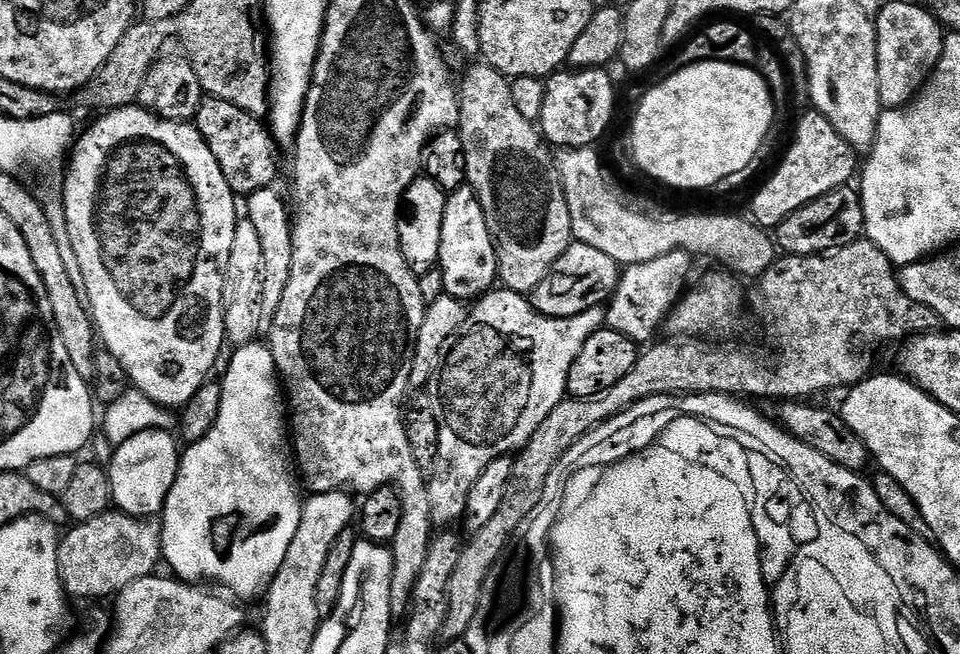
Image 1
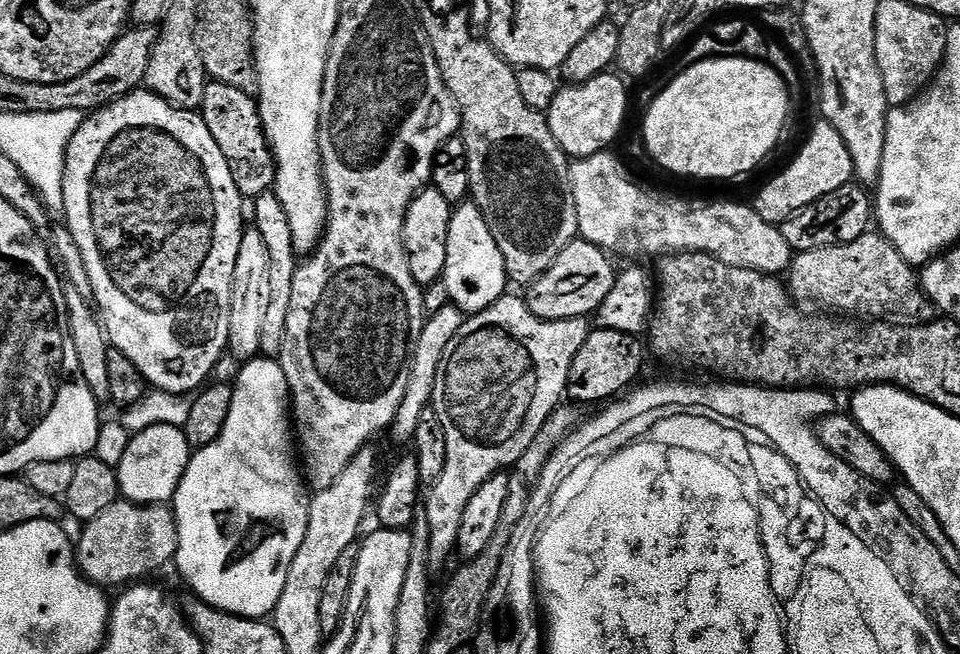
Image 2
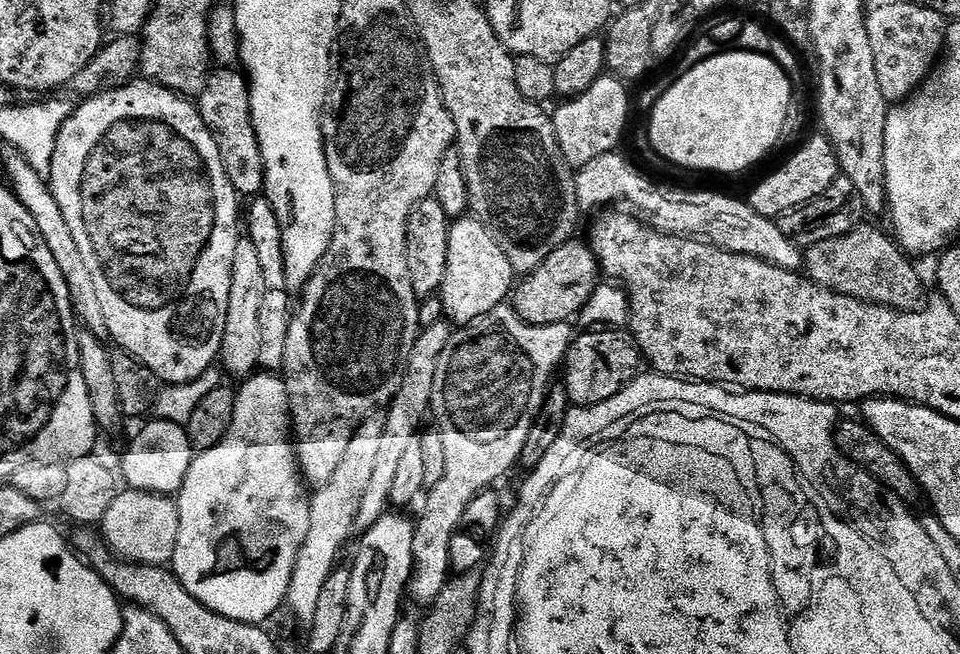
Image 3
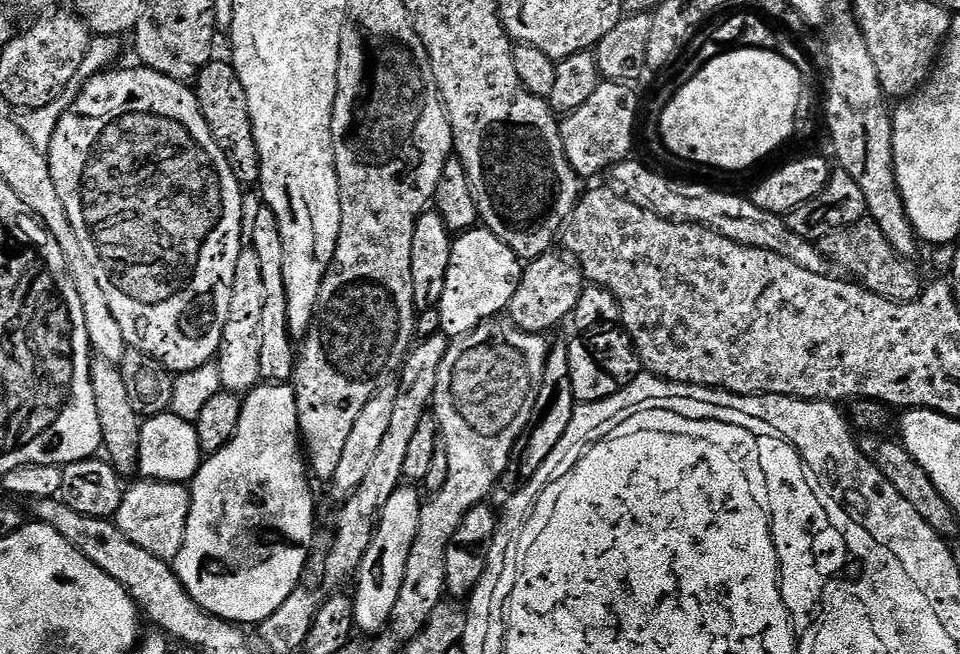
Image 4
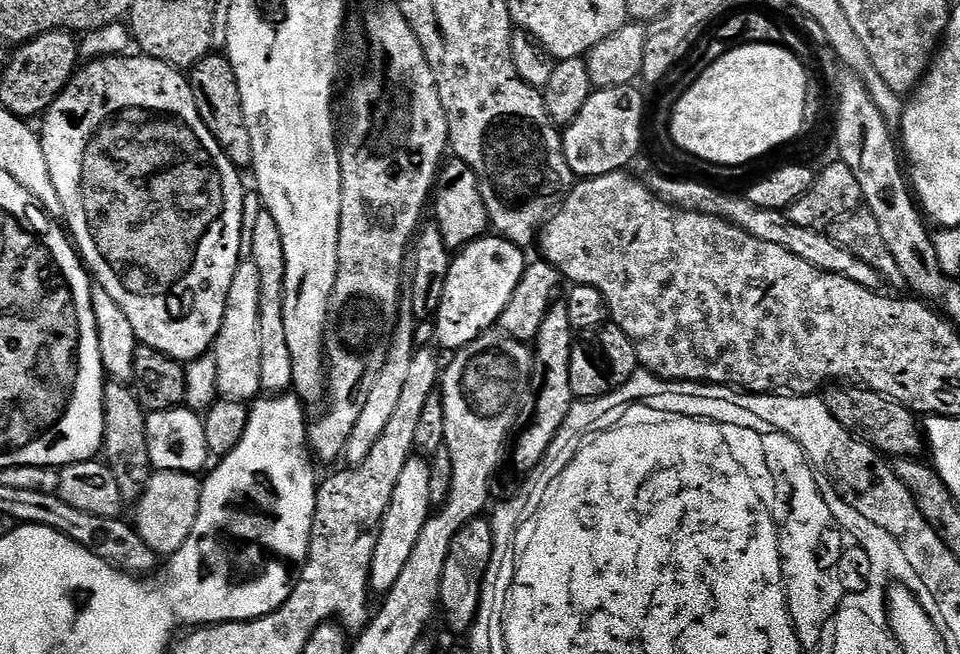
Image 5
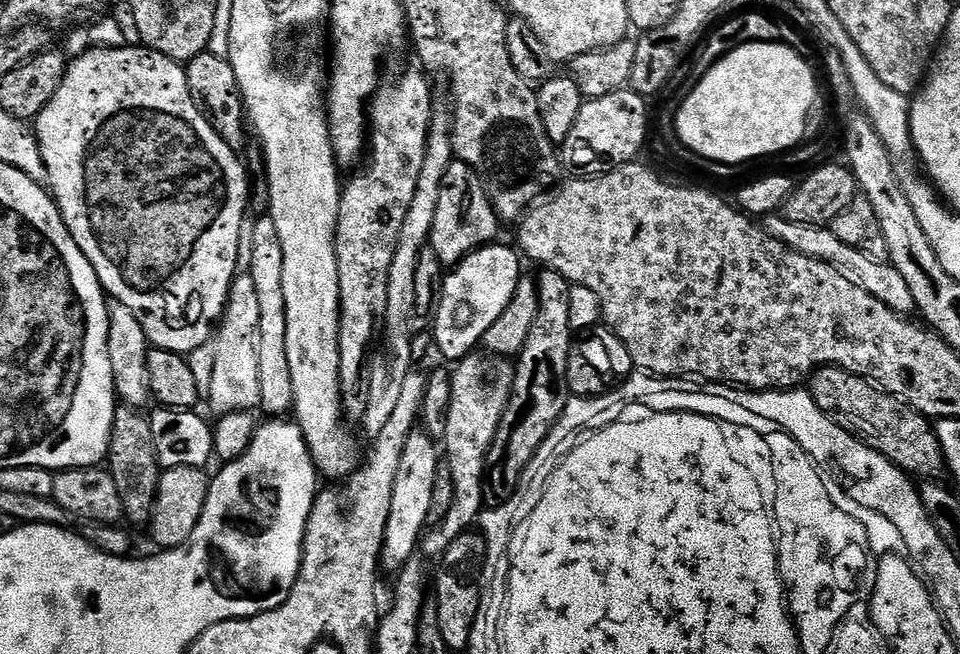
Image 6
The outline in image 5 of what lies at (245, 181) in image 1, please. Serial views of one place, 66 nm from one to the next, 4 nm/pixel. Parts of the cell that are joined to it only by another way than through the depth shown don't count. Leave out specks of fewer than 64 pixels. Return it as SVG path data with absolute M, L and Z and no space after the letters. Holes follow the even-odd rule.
M227 55L203 56L190 69L190 83L194 102L198 106L198 114L202 118L202 122L206 122L206 130L210 130L210 134L214 134L218 146L222 146L222 154L226 154L226 158L230 158L230 162L235 168L251 169L254 145L250 143L246 114L242 114L242 94L238 90L238 78L234 78L234 66L230 66Z

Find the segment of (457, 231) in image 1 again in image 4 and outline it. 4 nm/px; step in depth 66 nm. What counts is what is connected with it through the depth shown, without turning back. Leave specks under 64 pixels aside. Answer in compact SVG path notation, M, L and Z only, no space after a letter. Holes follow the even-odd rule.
M483 226L469 228L452 241L446 290L442 290L439 331L449 338L470 334L482 322L499 317L518 290L522 261L492 231Z

